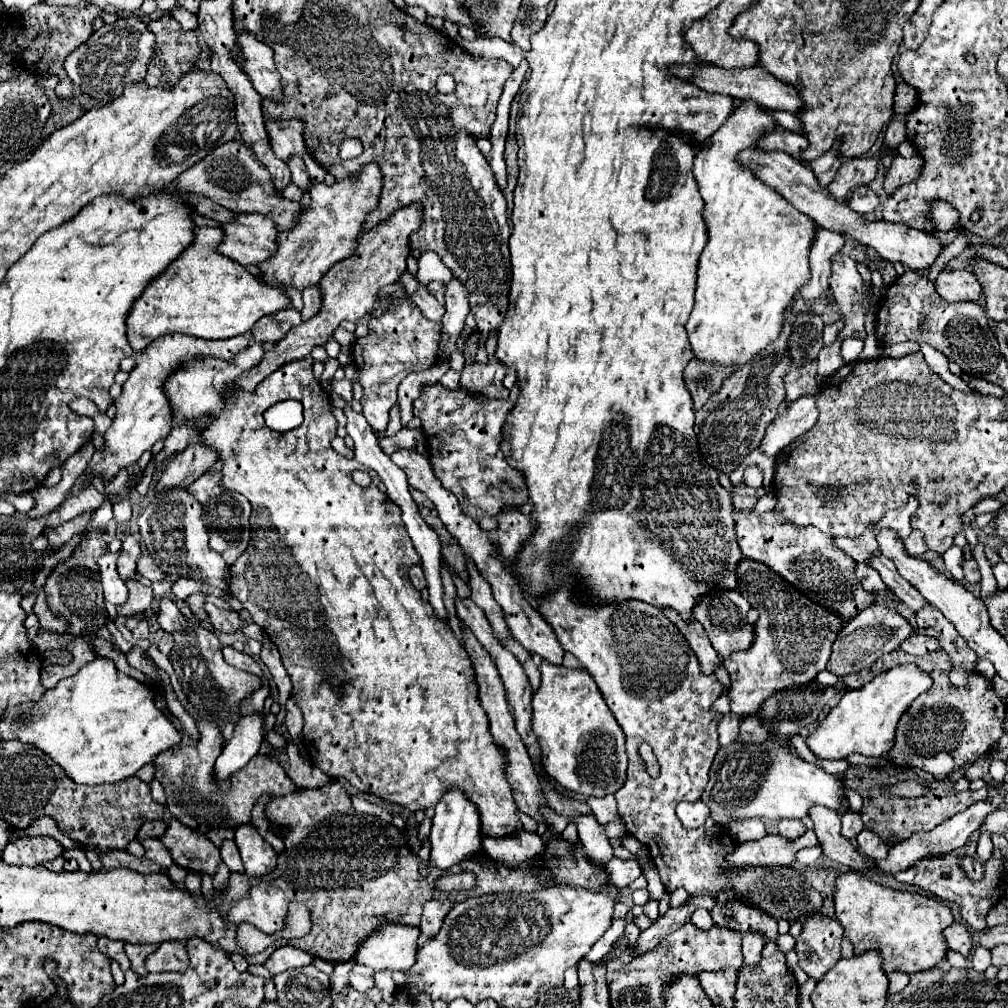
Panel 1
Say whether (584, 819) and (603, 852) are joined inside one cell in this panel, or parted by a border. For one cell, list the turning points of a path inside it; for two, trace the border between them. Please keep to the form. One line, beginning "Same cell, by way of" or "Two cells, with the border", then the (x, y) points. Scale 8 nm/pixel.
Same cell, by way of (595, 836)

